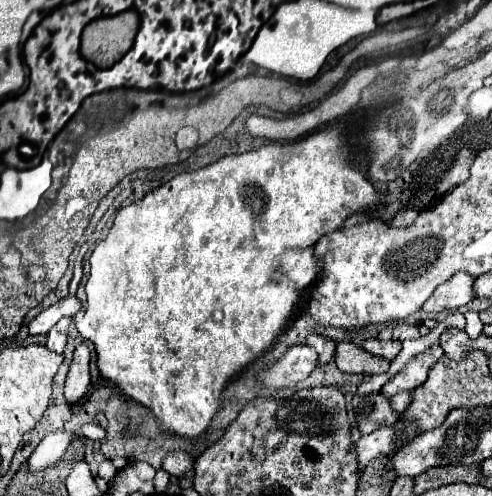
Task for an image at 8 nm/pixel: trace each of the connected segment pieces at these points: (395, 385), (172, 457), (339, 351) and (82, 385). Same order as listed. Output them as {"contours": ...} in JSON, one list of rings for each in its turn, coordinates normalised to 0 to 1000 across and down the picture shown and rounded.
{"contours":[[[[894,696],[874,700],[870,708],[854,712],[846,724],[837,724],[837,732],[829,732],[829,740],[821,748],[813,748],[805,760],[797,760],[776,784],[772,792],[780,792],[780,800],[801,800],[813,788],[841,788],[846,780],[854,780],[866,760],[870,748],[890,732],[890,724],[902,716]]],[[[354,909],[346,917],[337,917],[337,925],[329,929],[329,946],[341,950],[346,958],[358,958],[358,962],[370,962],[382,946],[394,942],[394,921],[378,909]]],[[[687,692],[683,700],[683,736],[691,748],[703,752],[736,752],[736,756],[760,756],[760,752],[780,752],[789,748],[793,732],[785,724],[760,720],[748,708],[740,708],[736,700],[720,696],[720,692]]],[[[159,696],[150,708],[150,724],[142,732],[134,776],[130,776],[130,796],[142,817],[159,813],[179,788],[179,776],[183,776],[179,732],[183,732],[183,704],[175,696]]]]}

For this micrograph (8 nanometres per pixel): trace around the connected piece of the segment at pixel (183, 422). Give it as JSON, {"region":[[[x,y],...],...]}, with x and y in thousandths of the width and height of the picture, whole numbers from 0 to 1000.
{"region":[[[659,260],[618,280],[606,280],[598,288],[545,288],[516,304],[451,317],[439,329],[411,337],[402,345],[366,349],[350,357],[341,369],[325,373],[321,381],[297,389],[293,401],[260,417],[248,417],[215,482],[203,486],[187,506],[183,554],[175,567],[179,615],[175,615],[175,631],[150,647],[154,663],[171,683],[183,683],[191,692],[199,712],[195,736],[203,756],[224,772],[232,772],[244,784],[244,792],[301,821],[321,841],[329,869],[346,869],[370,881],[411,877],[443,829],[447,796],[459,784],[459,772],[504,732],[512,732],[520,720],[545,708],[553,692],[581,667],[577,659],[589,647],[610,587],[602,583],[598,571],[589,571],[589,563],[577,563],[577,554],[561,554],[565,514],[577,510],[581,502],[634,498],[659,474],[659,442],[667,442],[667,425],[699,425],[699,417],[715,417],[715,429],[728,429],[764,417],[776,405],[776,393],[760,385],[756,369],[744,361],[740,345],[728,345],[728,337],[724,345],[699,345],[699,361],[667,361],[667,313],[675,313],[675,296],[683,296],[683,280],[691,280],[691,304],[699,304],[695,264]]]}

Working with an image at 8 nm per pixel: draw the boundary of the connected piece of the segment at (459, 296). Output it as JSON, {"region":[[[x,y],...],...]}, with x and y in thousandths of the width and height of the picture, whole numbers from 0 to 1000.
{"region":[[[943,546],[919,554],[907,571],[898,571],[882,583],[874,603],[858,615],[858,627],[866,627],[866,631],[890,631],[902,623],[923,627],[939,615],[951,615],[963,603],[959,571],[963,571],[963,558]]]}

